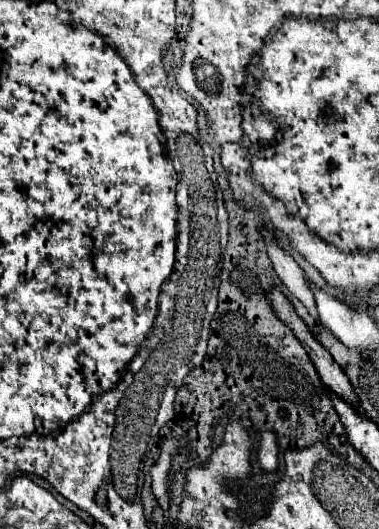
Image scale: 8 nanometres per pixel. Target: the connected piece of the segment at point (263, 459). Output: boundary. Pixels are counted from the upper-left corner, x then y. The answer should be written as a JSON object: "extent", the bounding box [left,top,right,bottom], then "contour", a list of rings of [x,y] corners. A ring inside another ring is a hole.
{"extent":[258,433,278,471],"contour":[[[262,433],[260,435],[260,449],[258,449],[258,461],[264,471],[274,471],[278,467],[278,445],[274,433]]]}

